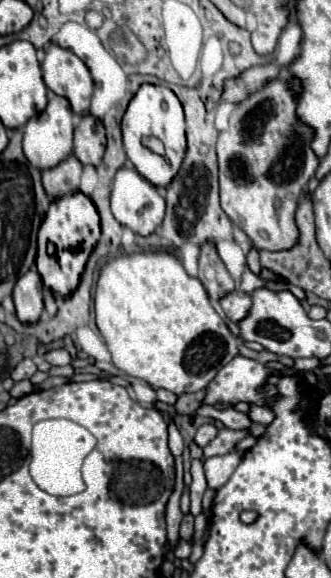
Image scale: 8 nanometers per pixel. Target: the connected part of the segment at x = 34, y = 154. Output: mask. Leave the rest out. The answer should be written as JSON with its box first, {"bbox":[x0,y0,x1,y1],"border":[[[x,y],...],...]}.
{"bbox":[23,96,73,168],"border":[[[51,96],[47,108],[39,114],[33,116],[25,126],[23,126],[23,152],[27,156],[27,160],[35,166],[35,168],[49,168],[49,164],[57,164],[57,160],[65,160],[65,156],[69,156],[69,152],[73,152],[73,110],[67,98],[63,96]]]}

